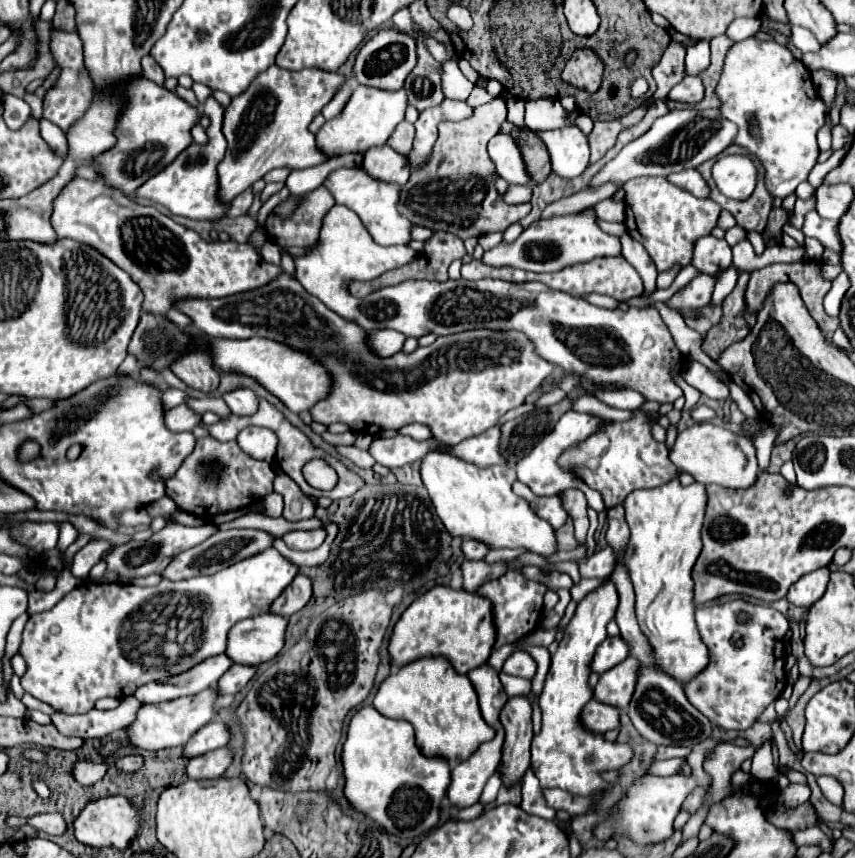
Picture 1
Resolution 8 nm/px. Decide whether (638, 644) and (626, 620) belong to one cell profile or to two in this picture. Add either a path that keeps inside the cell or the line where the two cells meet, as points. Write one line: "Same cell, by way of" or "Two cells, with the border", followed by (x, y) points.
Same cell, by way of (634, 632)

